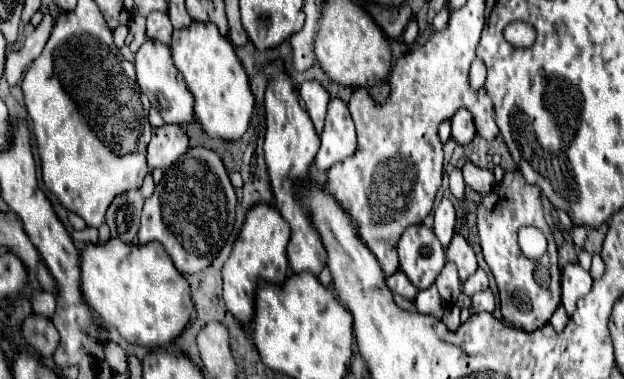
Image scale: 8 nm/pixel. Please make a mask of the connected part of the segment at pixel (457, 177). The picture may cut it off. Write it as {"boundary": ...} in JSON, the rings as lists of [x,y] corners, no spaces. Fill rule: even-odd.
{"boundary":[[[453,169],[453,171],[449,173],[449,191],[451,191],[451,195],[453,195],[455,199],[459,199],[459,201],[465,199],[465,181],[463,181],[459,169]]]}

